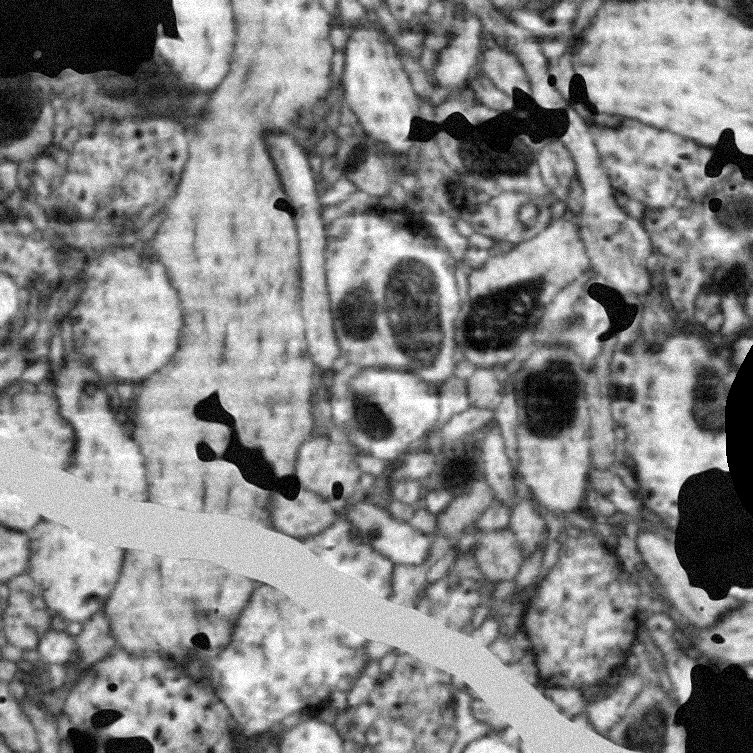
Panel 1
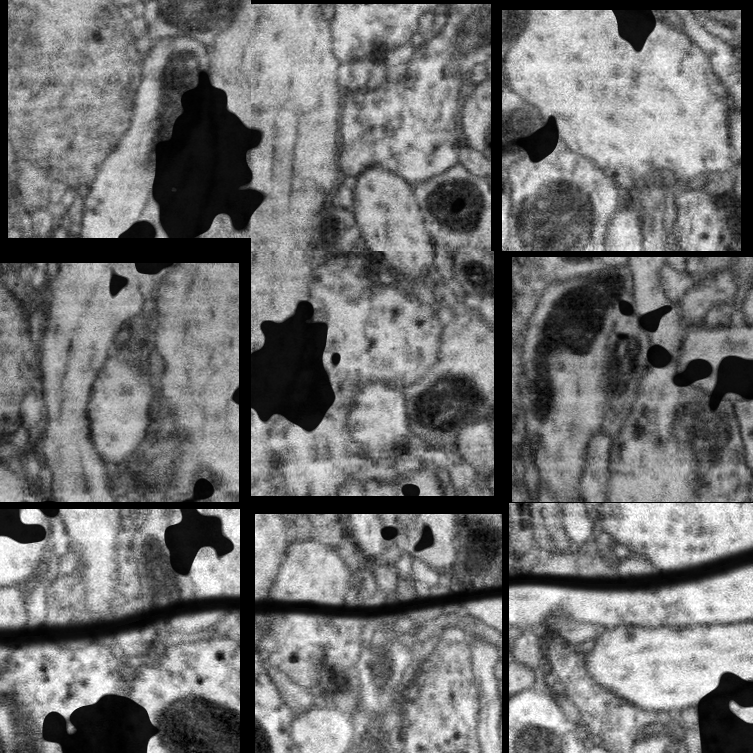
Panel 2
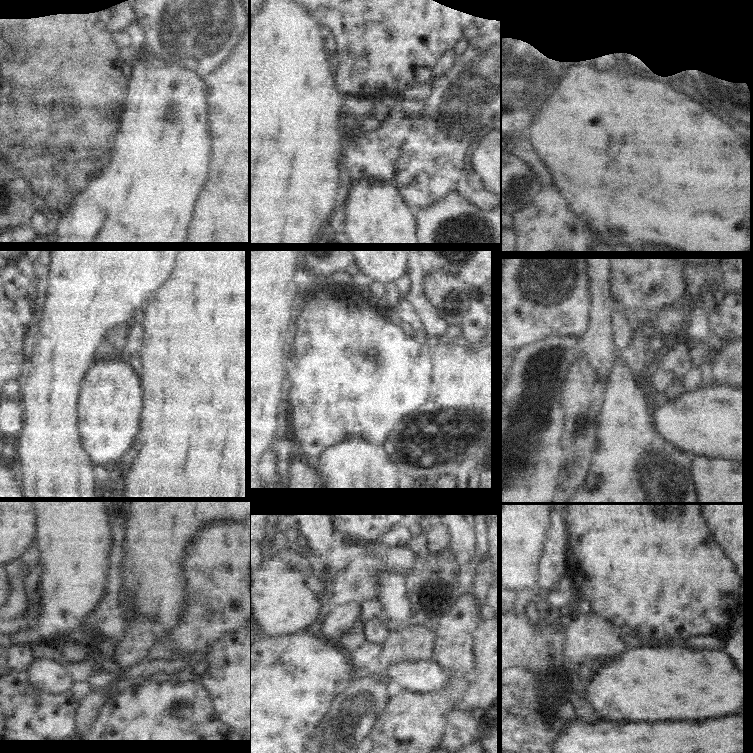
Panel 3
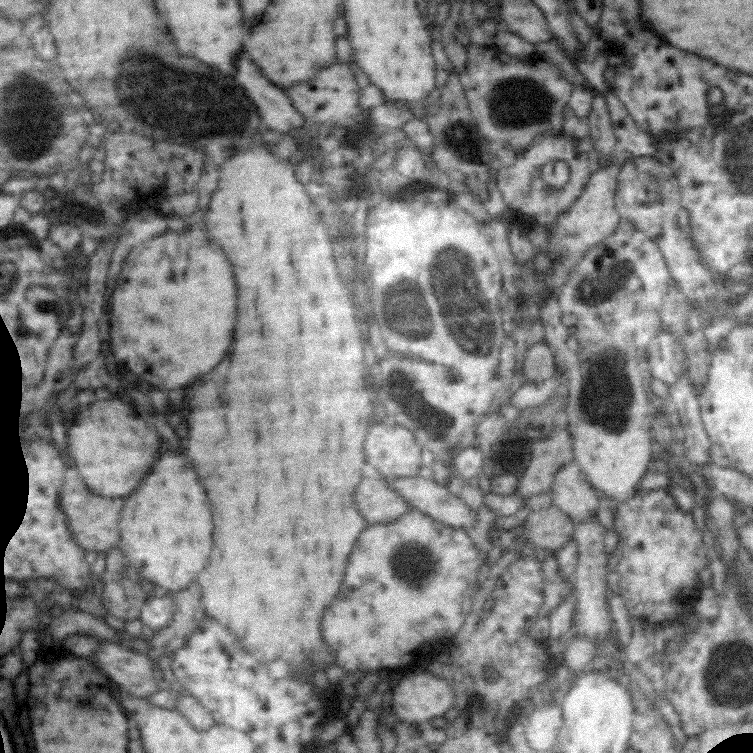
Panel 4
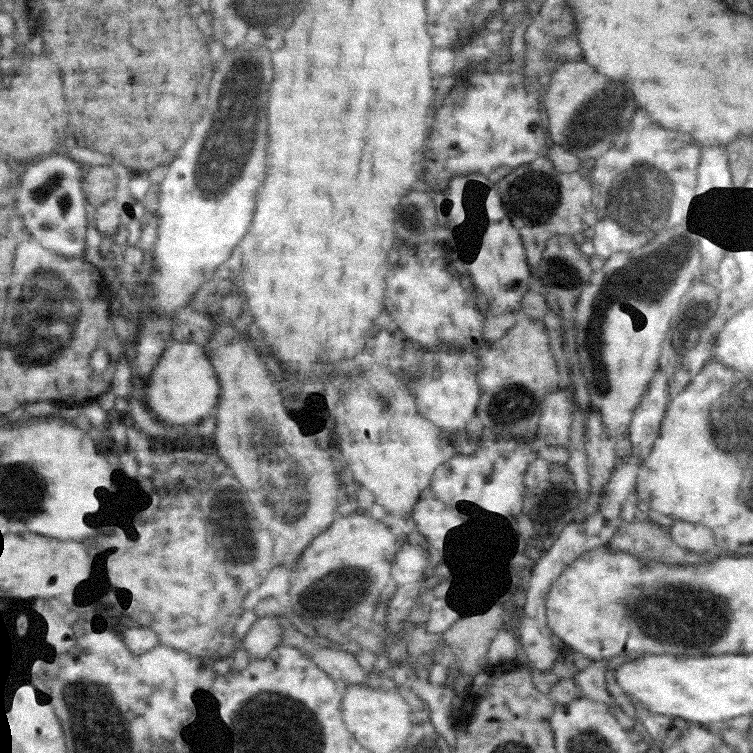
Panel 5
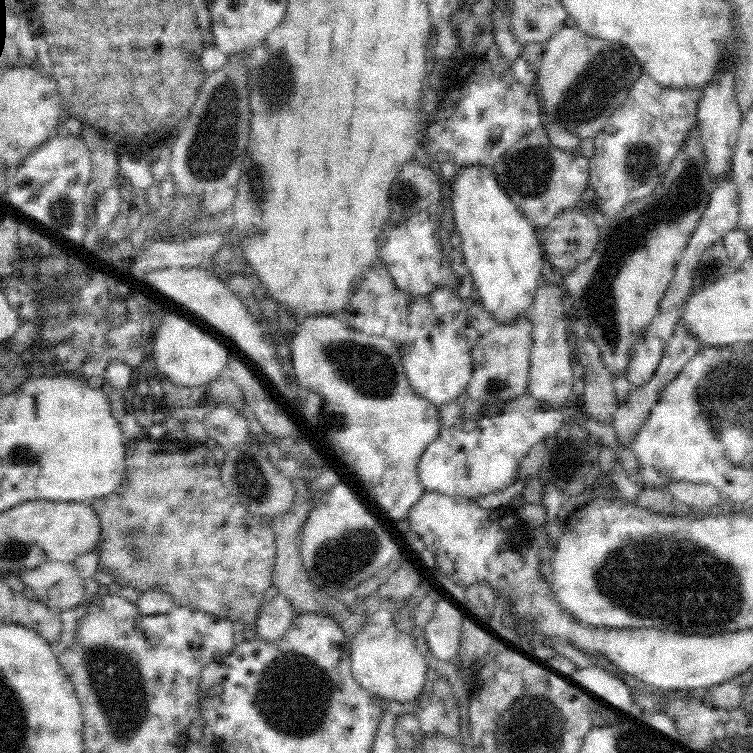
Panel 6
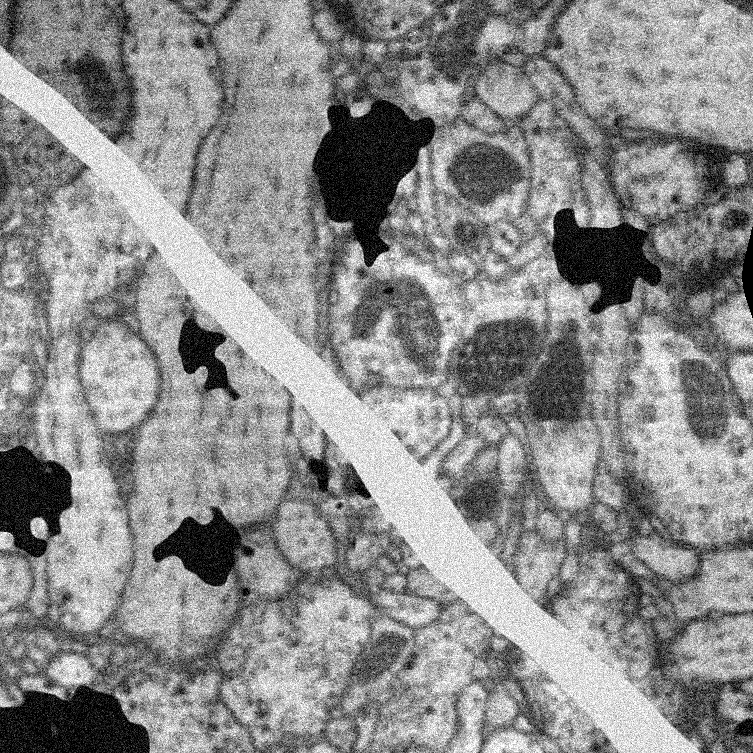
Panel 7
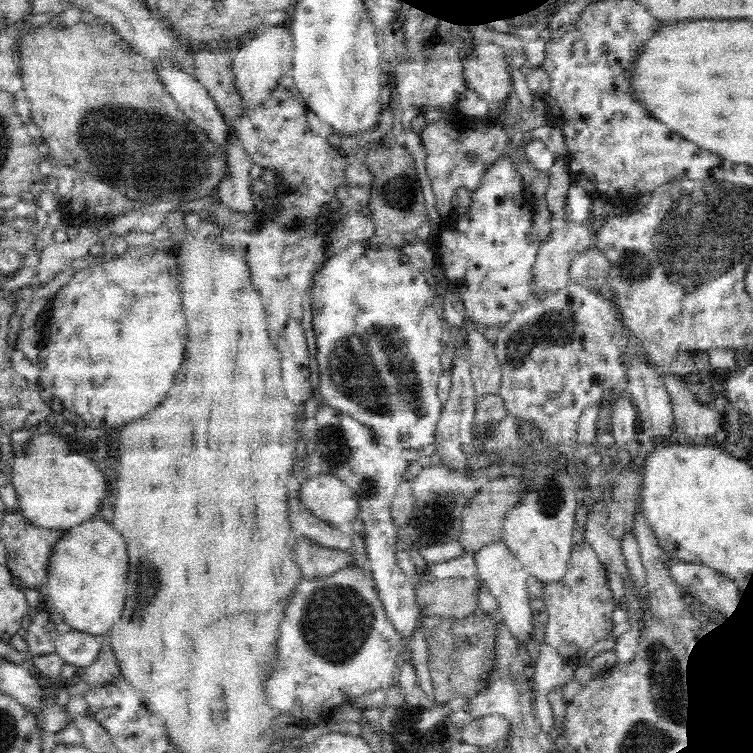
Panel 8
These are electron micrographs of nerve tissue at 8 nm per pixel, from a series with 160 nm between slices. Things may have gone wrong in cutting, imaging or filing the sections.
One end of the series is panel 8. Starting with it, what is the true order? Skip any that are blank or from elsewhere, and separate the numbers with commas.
8, 4, 1, 7, 3, 2, 5, 6

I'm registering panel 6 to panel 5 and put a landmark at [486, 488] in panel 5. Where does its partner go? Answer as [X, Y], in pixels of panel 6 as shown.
[484, 462]

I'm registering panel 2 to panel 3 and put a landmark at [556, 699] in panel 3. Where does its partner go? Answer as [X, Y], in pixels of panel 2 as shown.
[610, 603]

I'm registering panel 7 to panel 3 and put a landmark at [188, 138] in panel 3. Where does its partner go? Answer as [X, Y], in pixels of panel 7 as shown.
[192, 94]

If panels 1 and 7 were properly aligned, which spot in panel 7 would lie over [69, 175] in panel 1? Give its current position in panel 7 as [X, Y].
[47, 233]

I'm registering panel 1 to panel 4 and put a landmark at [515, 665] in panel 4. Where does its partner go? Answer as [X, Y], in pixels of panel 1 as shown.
[413, 727]

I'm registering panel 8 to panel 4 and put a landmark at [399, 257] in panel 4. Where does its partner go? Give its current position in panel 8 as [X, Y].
[339, 315]

